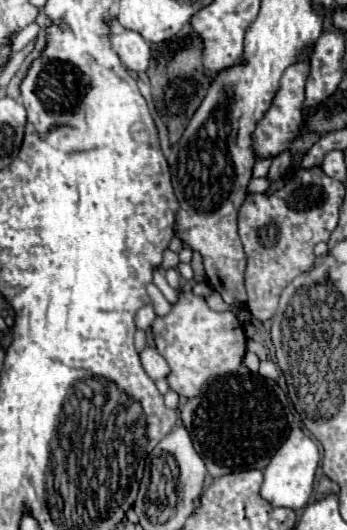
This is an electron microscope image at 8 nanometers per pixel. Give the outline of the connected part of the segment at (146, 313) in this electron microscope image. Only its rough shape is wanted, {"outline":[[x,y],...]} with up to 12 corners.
{"outline":[[150,304],[136,312],[136,328],[148,330],[156,314]]}

